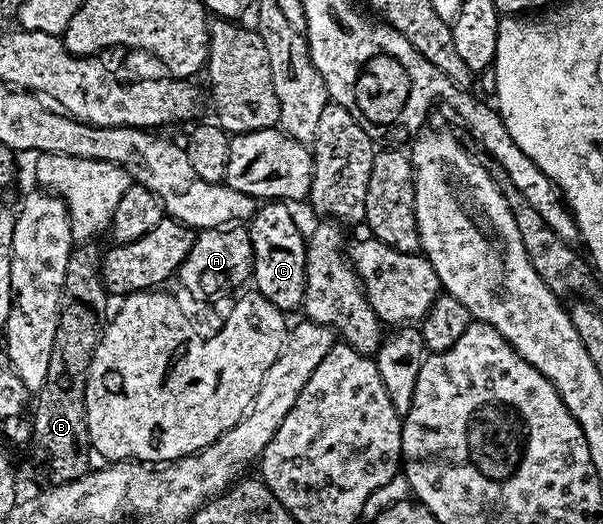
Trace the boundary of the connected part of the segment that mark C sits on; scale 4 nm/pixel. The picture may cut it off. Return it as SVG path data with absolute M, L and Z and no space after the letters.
M269 200L256 210L256 216L247 226L252 244L251 284L274 307L281 311L299 310L304 304L306 287L306 237L296 226L292 213L283 201Z

